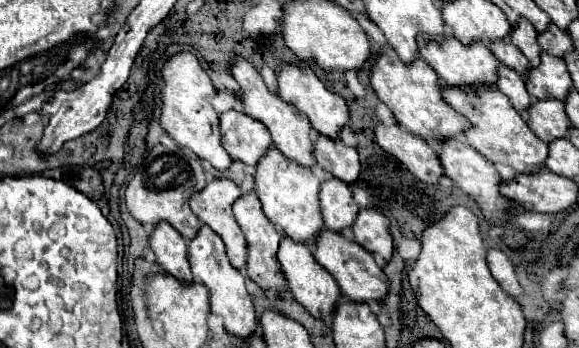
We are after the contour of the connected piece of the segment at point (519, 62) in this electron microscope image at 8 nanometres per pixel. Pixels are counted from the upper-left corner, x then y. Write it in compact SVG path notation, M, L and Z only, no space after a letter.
M505 39L505 43L491 43L489 49L493 51L493 55L497 55L497 59L505 65L511 67L513 71L517 71L521 77L527 77L529 71L529 61L517 51L517 47L513 43L509 43Z

